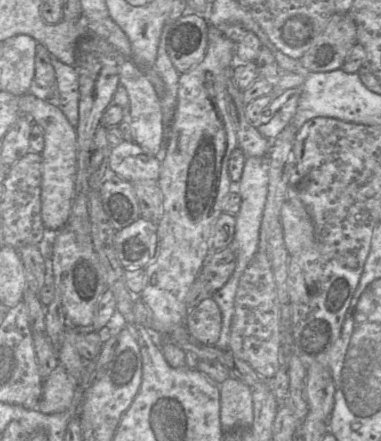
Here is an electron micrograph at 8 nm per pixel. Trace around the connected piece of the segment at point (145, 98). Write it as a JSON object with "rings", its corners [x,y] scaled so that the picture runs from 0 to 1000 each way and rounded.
{"rings":[[[331,132],[315,154],[315,190],[328,197],[339,218],[339,261],[328,261],[323,277],[341,286],[349,320],[381,345],[407,354],[420,340],[428,308],[425,249],[420,220],[412,215],[399,188],[346,136]]]}

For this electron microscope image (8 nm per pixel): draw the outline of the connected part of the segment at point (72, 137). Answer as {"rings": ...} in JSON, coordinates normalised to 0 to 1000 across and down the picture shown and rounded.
{"rings":[[[71,211],[47,220],[47,245],[58,261],[71,261],[115,299],[115,338],[108,379],[108,494],[115,517],[142,531],[171,515],[194,444],[197,399],[202,390],[202,306],[192,288],[152,240],[126,227],[100,224]]]}

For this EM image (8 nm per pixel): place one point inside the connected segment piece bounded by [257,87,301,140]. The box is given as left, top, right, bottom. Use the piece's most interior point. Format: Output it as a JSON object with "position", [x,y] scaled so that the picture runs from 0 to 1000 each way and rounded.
{"position":[740,249]}

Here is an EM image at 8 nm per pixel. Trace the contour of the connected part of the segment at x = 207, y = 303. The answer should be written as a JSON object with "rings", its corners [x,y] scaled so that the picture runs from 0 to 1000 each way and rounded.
{"rings":[[[541,676],[499,701],[486,741],[525,778],[562,785],[583,741],[583,714],[570,687],[556,676]]]}

